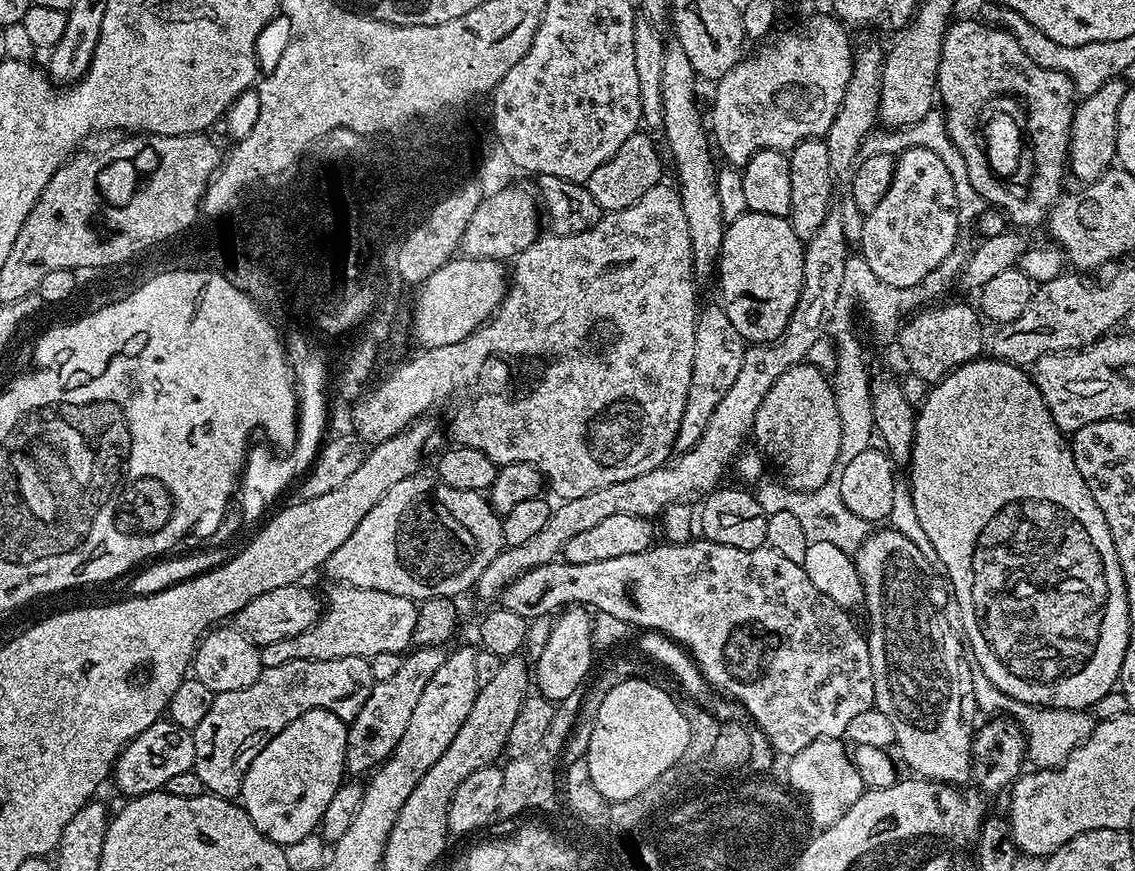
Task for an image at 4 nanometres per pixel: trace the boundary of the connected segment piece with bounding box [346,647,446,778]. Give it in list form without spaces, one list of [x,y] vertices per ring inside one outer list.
[[[443,647],[438,648],[416,648],[413,651],[413,656],[410,655],[404,659],[402,662],[402,670],[398,670],[398,674],[394,674],[394,678],[386,678],[385,680],[377,680],[373,683],[372,693],[370,698],[366,698],[366,706],[362,706],[362,710],[358,710],[358,714],[353,718],[353,720],[348,724],[348,758],[346,761],[346,768],[349,773],[352,772],[353,777],[360,778],[358,776],[362,775],[363,772],[371,773],[373,770],[380,767],[389,756],[392,755],[392,751],[398,746],[398,742],[402,738],[402,734],[406,734],[406,726],[410,726],[410,718],[414,714],[414,706],[418,706],[418,698],[422,698],[422,690],[426,690],[426,682],[430,682],[430,678],[434,678],[434,670],[438,670],[438,666],[442,666],[446,652]]]

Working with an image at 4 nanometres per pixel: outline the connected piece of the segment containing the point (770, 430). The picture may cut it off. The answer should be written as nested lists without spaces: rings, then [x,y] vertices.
[[[812,362],[785,370],[762,398],[750,436],[756,439],[755,447],[780,467],[792,491],[818,490],[818,486],[833,479],[840,458],[840,419],[829,377],[823,376]]]

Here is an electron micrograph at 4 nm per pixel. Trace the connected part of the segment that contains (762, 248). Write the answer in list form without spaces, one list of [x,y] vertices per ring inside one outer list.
[[[747,211],[725,227],[718,265],[721,296],[719,299],[726,310],[726,318],[734,322],[738,334],[742,334],[745,341],[753,344],[771,344],[786,330],[790,314],[802,290],[803,261],[804,244],[798,238],[798,234],[794,234],[791,223],[783,216]]]

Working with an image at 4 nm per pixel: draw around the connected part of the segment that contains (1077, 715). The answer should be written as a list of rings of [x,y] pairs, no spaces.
[[[976,666],[973,669],[966,678],[966,688],[973,706],[984,712],[983,715],[1004,715],[1015,720],[1024,735],[1025,759],[1037,769],[1054,768],[1062,764],[1068,753],[1080,747],[1084,738],[1095,728],[1095,719],[1081,709],[1042,708],[1039,705],[1023,704],[1002,695],[999,688],[989,682],[988,675],[982,668]]]

